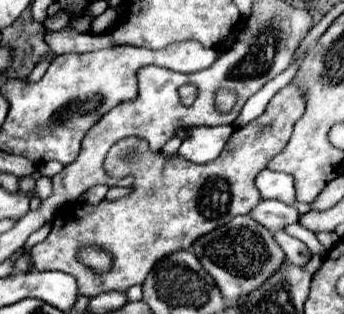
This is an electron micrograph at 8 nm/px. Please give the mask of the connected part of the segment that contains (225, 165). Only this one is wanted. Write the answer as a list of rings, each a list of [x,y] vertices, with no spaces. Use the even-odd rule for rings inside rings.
[[[289,83],[269,101],[263,115],[245,127],[235,129],[223,153],[205,165],[183,161],[179,155],[167,159],[161,153],[155,153],[155,157],[151,157],[151,153],[147,153],[147,145],[143,145],[143,141],[135,141],[135,137],[121,141],[119,149],[121,145],[135,145],[137,151],[133,193],[117,201],[103,199],[97,205],[67,203],[61,207],[51,223],[47,239],[37,243],[29,253],[33,267],[71,273],[77,279],[79,295],[87,297],[107,291],[127,291],[133,285],[141,285],[163,257],[189,249],[199,237],[229,223],[233,217],[251,213],[251,209],[261,201],[261,193],[255,187],[257,173],[263,171],[267,161],[287,145],[293,125],[303,111],[303,93],[297,85]],[[89,245],[103,249],[117,259],[111,265],[111,271],[95,273],[87,265],[79,263],[77,251]]]

